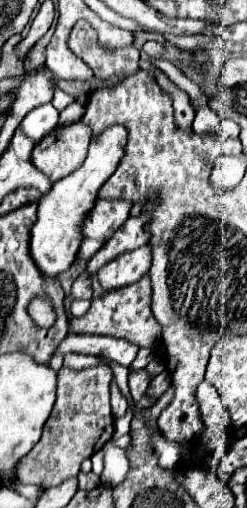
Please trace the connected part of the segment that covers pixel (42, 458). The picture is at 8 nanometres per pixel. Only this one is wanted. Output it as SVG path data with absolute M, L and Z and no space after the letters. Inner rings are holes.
M98 365L82 371L62 367L58 371L58 393L54 409L44 425L44 433L36 447L20 461L18 479L44 489L60 485L64 479L78 475L84 459L100 451L114 433L114 417L110 411L110 367Z

